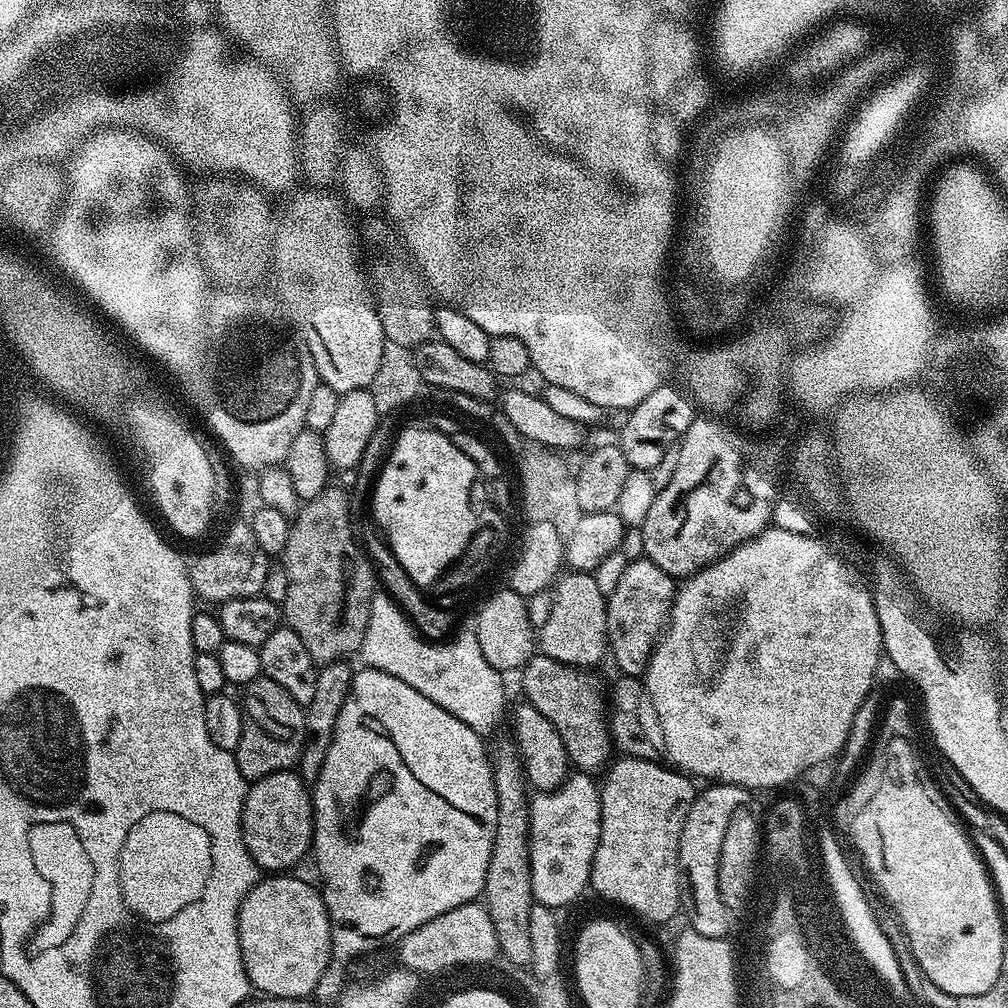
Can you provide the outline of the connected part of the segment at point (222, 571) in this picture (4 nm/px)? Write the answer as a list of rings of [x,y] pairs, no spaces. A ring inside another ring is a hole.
[[[237,523],[213,552],[204,552],[196,561],[191,561],[188,570],[193,593],[212,606],[219,606],[234,598],[258,596],[264,591],[270,557],[264,553],[262,546],[258,546],[258,538],[254,536],[251,523]]]

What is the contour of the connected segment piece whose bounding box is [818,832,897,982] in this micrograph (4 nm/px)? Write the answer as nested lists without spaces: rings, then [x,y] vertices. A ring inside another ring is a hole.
[[[834,832],[818,834],[818,844],[820,844],[818,856],[824,859],[822,872],[824,872],[825,886],[822,886],[822,891],[828,893],[828,914],[842,916],[846,920],[848,928],[852,930],[852,935],[859,941],[859,946],[868,960],[872,961],[872,964],[876,964],[876,968],[879,968],[878,972],[882,976],[886,976],[886,980],[894,982],[894,978],[888,978],[894,974],[894,962],[897,960],[893,948],[883,934],[874,915],[873,905],[870,900],[867,900],[836,839],[837,835]],[[833,896],[837,897],[837,900],[834,900]]]

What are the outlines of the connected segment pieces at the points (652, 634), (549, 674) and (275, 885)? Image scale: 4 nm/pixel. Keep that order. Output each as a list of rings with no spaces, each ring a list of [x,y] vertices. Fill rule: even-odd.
[[[647,558],[630,560],[622,578],[618,582],[614,592],[607,597],[608,602],[608,647],[610,660],[617,664],[619,671],[626,676],[643,677],[644,669],[648,666],[648,660],[652,656],[652,650],[656,647],[668,622],[668,613],[672,610],[672,603],[676,597],[677,581],[666,570],[654,566],[654,562]]]
[[[535,654],[523,667],[524,677],[520,680],[524,687],[523,699],[546,714],[546,718],[554,722],[554,730],[562,734],[571,767],[589,774],[599,773],[614,752],[606,715],[606,684],[596,674],[592,670],[571,668],[562,662],[554,662],[554,658],[549,656]]]
[[[268,874],[256,881],[238,910],[238,942],[248,983],[260,991],[257,993],[302,1000],[313,995],[322,970],[330,962],[332,931],[321,889],[292,875],[296,874]]]

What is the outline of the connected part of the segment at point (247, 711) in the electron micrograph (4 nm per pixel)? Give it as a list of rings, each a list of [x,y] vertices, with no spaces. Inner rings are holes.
[[[261,674],[254,682],[243,685],[244,696],[239,697],[244,711],[242,742],[238,742],[234,753],[238,770],[242,770],[245,781],[261,780],[275,772],[295,769],[304,749],[305,709],[278,682]]]

